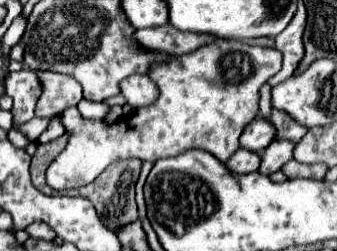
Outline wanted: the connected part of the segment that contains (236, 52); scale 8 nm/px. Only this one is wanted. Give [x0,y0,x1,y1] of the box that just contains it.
[48,40,282,190]

